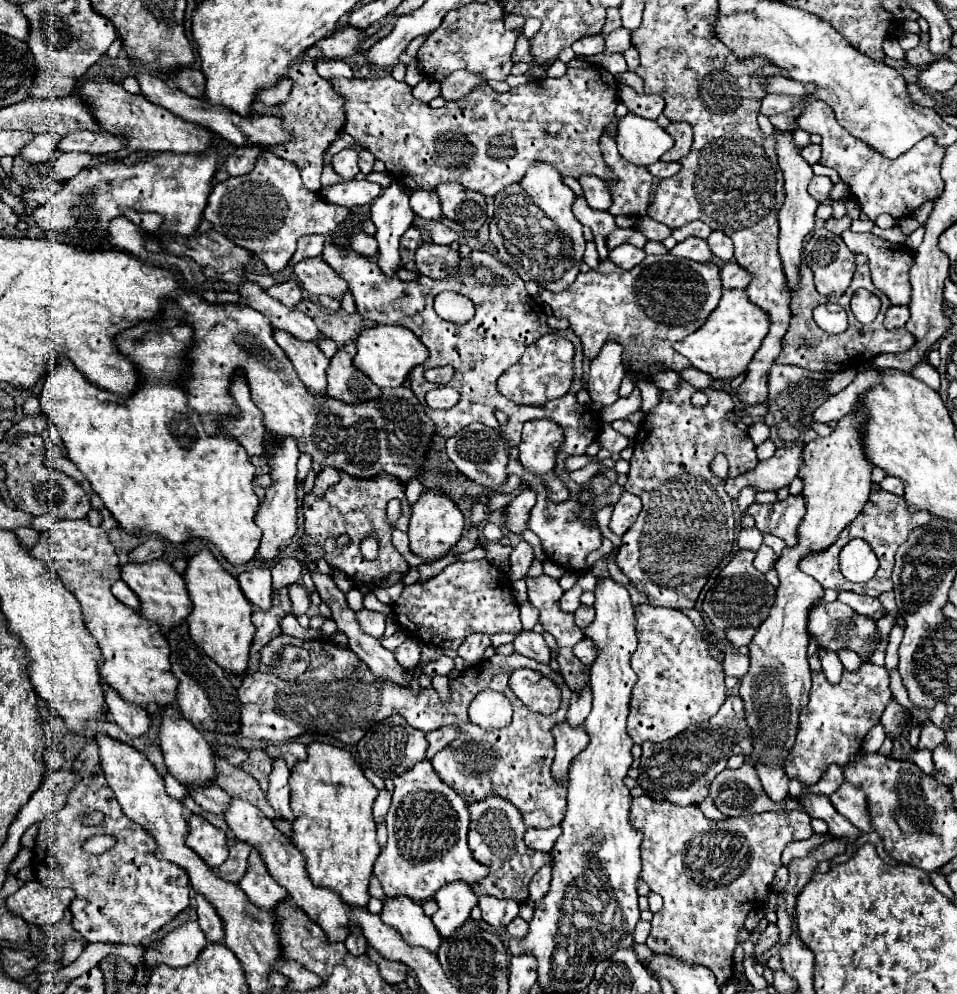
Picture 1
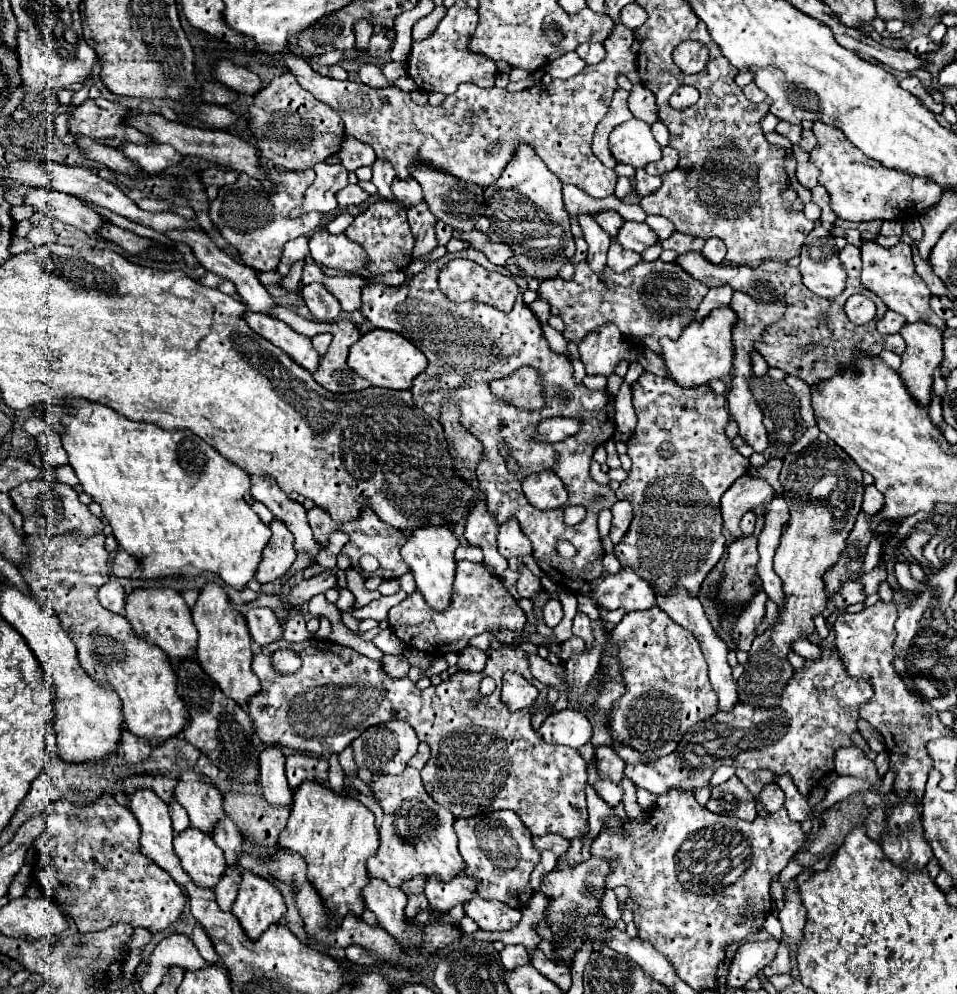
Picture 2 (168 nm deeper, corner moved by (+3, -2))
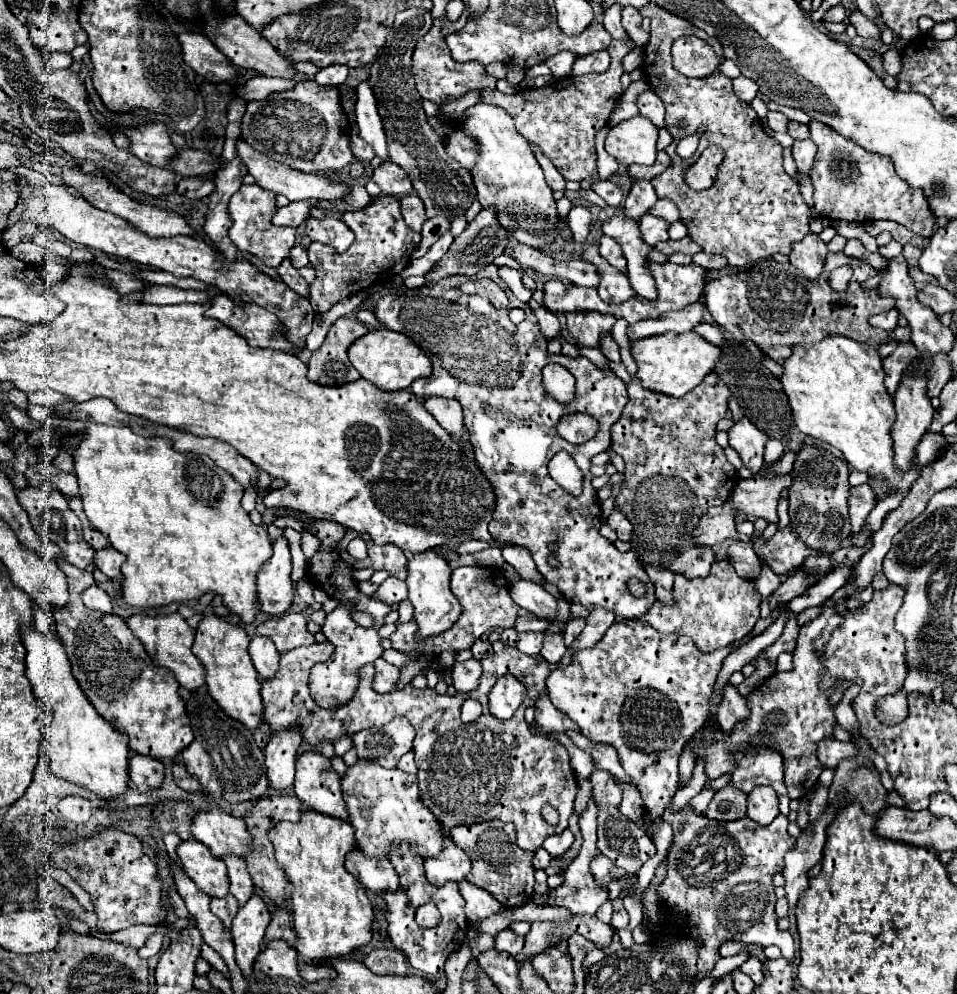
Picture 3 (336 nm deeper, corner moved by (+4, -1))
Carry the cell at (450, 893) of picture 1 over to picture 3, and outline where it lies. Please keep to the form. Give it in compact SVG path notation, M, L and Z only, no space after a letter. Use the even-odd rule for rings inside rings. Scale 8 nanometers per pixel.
M444 831L444 849L440 857L426 857L424 869L426 879L432 885L444 885L448 881L462 881L470 873L472 865L468 861L468 855L458 845L454 845L450 835Z

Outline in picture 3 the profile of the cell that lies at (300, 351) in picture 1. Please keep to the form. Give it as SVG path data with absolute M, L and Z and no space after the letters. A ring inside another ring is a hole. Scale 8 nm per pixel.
M216 295L210 301L204 317L214 317L226 327L240 333L252 347L272 347L280 351L296 351L296 347L278 331L280 321L274 313L258 305L236 305L226 295Z

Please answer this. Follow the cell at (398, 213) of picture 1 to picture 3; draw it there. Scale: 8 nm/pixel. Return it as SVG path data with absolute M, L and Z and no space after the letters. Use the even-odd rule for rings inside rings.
M368 81L360 83L356 87L356 125L360 129L360 137L368 141L376 155L384 161L388 161L388 145L386 145L386 135L382 129L382 119L376 109L376 97L368 85Z

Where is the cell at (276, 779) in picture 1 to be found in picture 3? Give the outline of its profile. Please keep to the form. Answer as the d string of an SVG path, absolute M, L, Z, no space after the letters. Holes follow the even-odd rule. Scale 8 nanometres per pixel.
M284 729L284 731L272 733L264 749L268 781L272 789L292 791L294 765L296 765L300 743L302 743L300 729Z

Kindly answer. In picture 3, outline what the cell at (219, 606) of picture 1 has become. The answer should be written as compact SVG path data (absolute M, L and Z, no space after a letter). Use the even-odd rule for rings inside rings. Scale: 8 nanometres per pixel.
M206 607L200 627L196 629L196 641L192 645L194 655L206 669L206 685L210 697L228 713L232 719L244 723L248 729L258 729L262 723L262 697L258 673L248 655L250 637L240 625L224 623L212 613L212 607Z

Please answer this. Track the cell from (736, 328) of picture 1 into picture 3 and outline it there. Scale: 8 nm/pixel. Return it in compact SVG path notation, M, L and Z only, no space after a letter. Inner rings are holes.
M664 333L658 337L648 337L630 343L630 353L636 361L636 377L644 385L644 389L652 389L656 393L664 393L670 397L682 397L692 391L706 373L712 373L716 361L720 359L720 347L708 343L698 333Z

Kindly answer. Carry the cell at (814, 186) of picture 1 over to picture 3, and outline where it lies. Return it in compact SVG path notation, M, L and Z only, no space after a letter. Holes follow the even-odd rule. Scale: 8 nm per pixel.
M810 139L804 141L794 141L792 145L792 157L796 161L796 167L804 173L808 173L814 165L814 155L816 155L816 145Z

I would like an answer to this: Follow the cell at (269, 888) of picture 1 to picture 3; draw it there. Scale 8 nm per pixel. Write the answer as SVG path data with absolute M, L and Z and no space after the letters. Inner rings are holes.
M252 895L250 901L244 907L240 907L240 911L232 921L230 931L236 947L236 963L244 975L252 973L268 923L270 923L270 911L258 895Z

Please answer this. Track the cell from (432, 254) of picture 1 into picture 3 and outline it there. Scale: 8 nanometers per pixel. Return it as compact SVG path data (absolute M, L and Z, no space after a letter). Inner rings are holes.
M410 193L400 197L398 201L400 201L400 211L406 225L414 231L422 231L426 215L424 215L424 203L420 201L420 197L416 197L416 193Z

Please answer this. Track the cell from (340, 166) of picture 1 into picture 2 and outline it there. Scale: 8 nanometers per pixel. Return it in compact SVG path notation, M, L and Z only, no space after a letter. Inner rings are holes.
M321 162L315 166L315 182L307 188L305 192L305 202L301 206L301 210L295 210L293 214L303 214L303 212L331 212L337 208L337 200L335 194L345 188L347 182L347 170L345 166L337 164L327 164Z

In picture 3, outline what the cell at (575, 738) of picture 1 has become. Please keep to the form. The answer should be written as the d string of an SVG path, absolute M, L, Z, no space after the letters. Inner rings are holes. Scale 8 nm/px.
M542 693L538 697L538 701L534 703L534 709L536 709L536 723L544 731L548 731L548 733L566 733L568 729L578 731L578 727L548 701L546 693Z

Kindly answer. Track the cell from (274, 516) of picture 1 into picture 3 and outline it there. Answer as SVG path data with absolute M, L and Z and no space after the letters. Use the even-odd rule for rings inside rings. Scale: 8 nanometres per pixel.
M284 537L274 541L274 555L258 571L260 609L266 615L282 615L294 603L292 589L292 561L288 541Z

